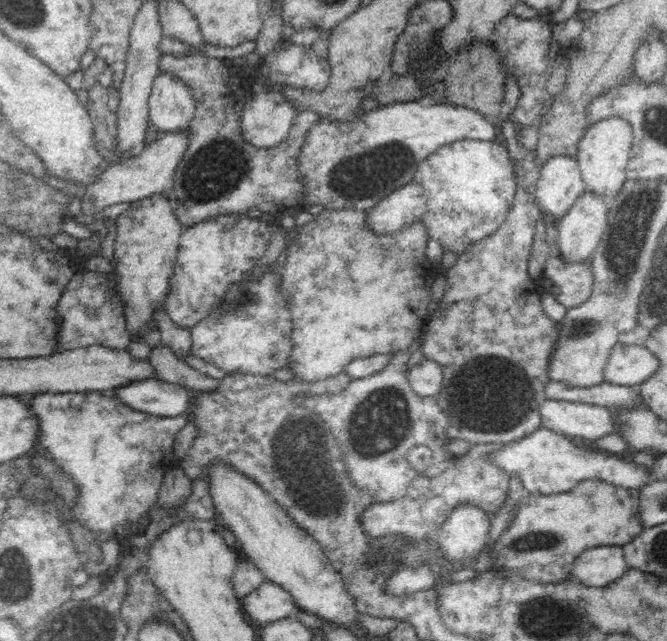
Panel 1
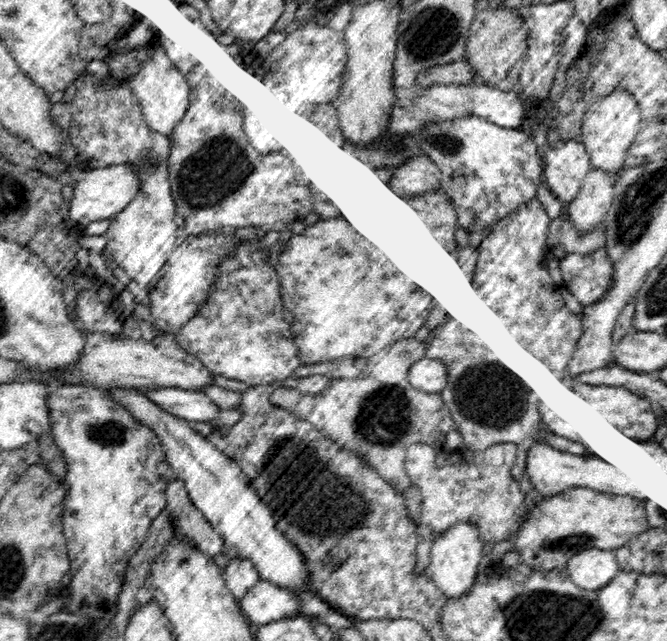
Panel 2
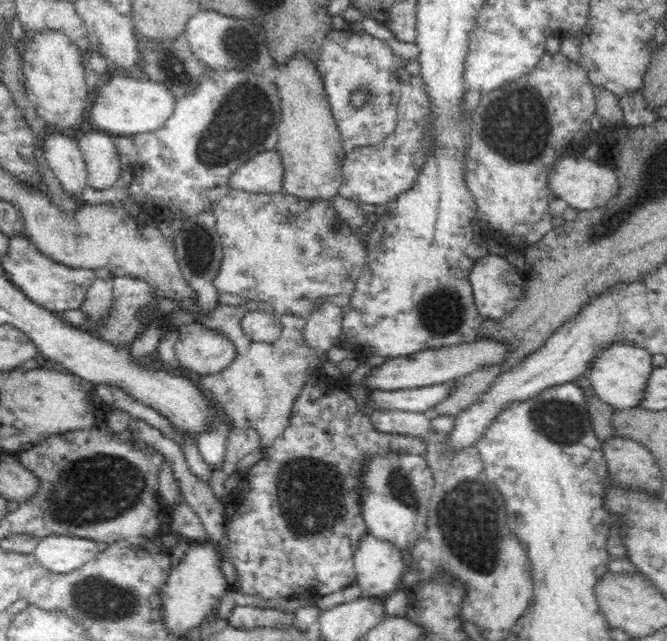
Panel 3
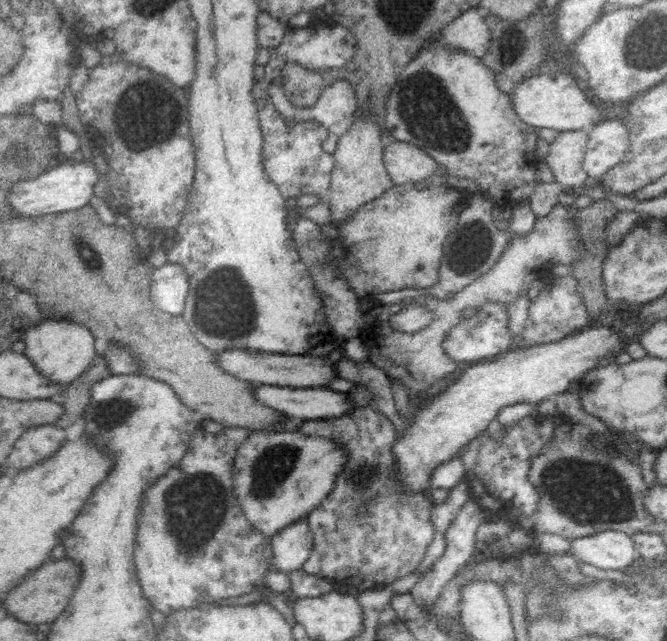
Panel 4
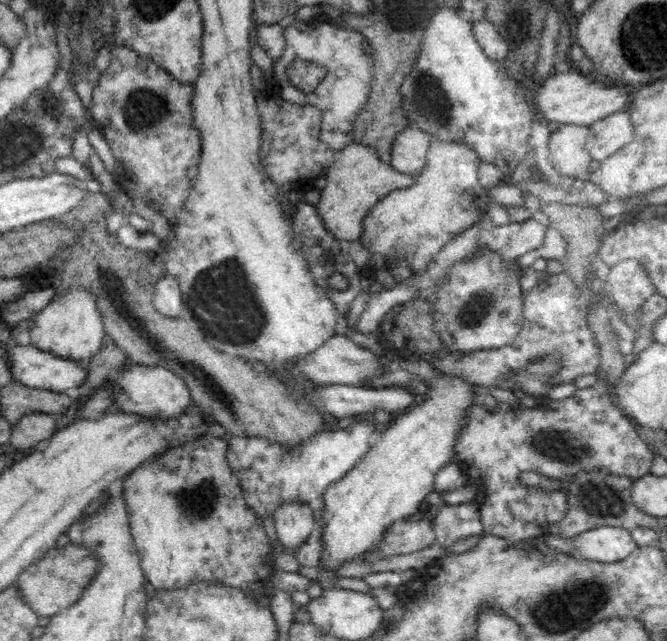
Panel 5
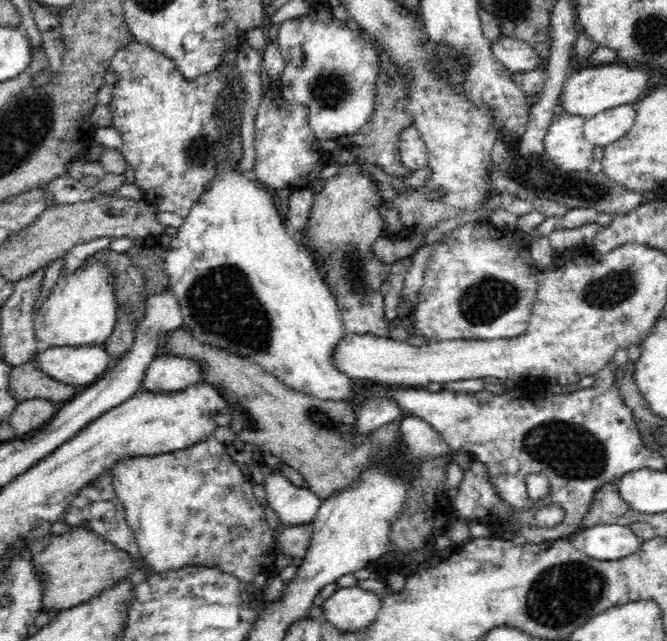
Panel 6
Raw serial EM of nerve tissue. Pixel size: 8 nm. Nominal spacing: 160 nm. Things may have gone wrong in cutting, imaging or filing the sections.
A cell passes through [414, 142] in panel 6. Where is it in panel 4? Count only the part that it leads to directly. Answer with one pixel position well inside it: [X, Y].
[406, 165]

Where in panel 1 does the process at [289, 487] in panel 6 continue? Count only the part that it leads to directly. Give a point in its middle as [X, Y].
[269, 603]

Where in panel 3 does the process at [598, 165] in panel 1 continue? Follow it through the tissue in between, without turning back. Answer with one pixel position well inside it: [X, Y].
[53, 69]

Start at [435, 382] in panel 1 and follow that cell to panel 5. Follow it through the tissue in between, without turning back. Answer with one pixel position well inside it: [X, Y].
[480, 307]

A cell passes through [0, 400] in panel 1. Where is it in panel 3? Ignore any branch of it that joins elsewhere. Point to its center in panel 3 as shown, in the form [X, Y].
[619, 374]

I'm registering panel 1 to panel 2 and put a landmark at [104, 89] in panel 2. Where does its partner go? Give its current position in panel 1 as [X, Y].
[113, 79]

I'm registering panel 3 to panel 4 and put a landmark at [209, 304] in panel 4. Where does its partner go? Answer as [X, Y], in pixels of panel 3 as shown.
[457, 304]

